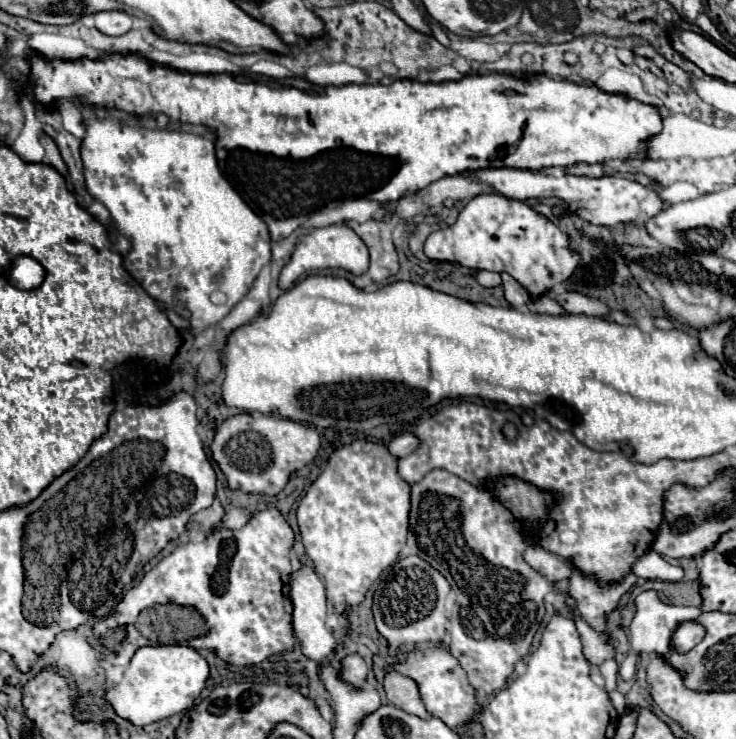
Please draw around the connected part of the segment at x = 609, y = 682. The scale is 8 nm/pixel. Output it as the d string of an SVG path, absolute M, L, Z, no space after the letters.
M615 658L604 661L600 665L600 671L602 671L604 679L606 679L606 691L614 691L619 676L619 667Z

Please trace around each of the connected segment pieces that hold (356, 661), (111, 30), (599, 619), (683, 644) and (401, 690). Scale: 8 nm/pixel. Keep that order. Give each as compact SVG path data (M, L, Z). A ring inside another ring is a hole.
M350 653L348 657L344 657L342 661L342 667L340 667L340 677L354 685L354 687L362 687L366 683L366 677L368 677L368 667L366 667L366 661L358 655L358 653Z
M102 11L96 13L96 29L104 35L122 35L132 29L132 17L124 11Z
M574 570L570 577L568 591L576 599L580 615L596 631L604 631L604 615L616 607L618 599L636 582L636 575L630 572L619 583L602 585L602 583L598 583L598 579L584 576L579 571Z
M684 621L672 633L672 647L678 653L688 653L690 649L694 649L694 645L698 645L698 641L702 641L704 635L706 635L706 629L702 629L698 621Z
M390 673L384 679L384 691L386 697L390 701L390 705L402 709L404 713L422 717L422 719L430 719L432 715L426 711L426 707L422 705L422 697L418 691L418 683L402 673Z

